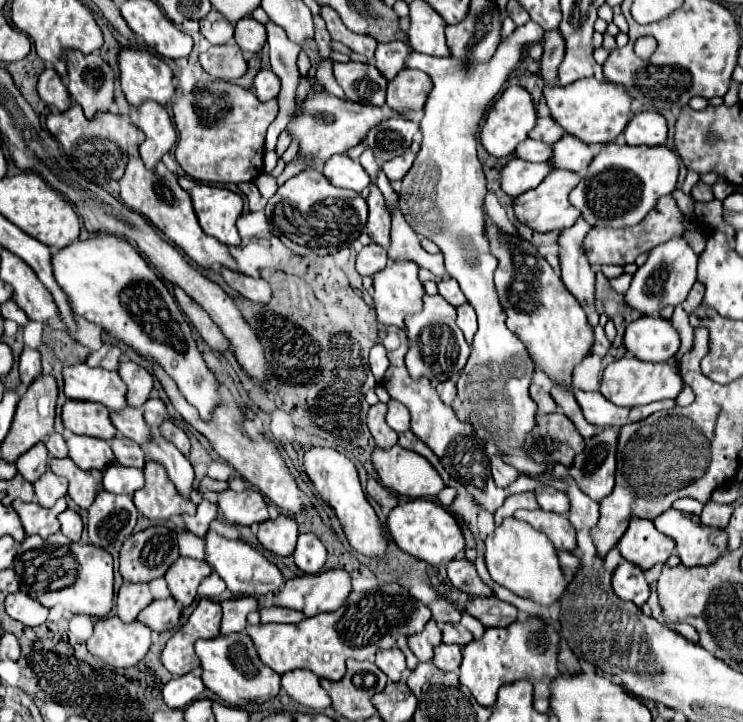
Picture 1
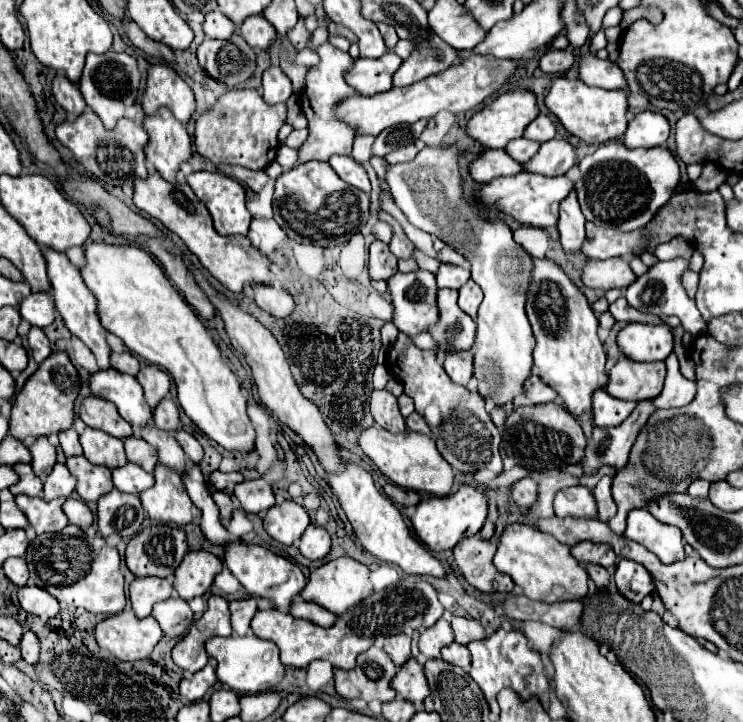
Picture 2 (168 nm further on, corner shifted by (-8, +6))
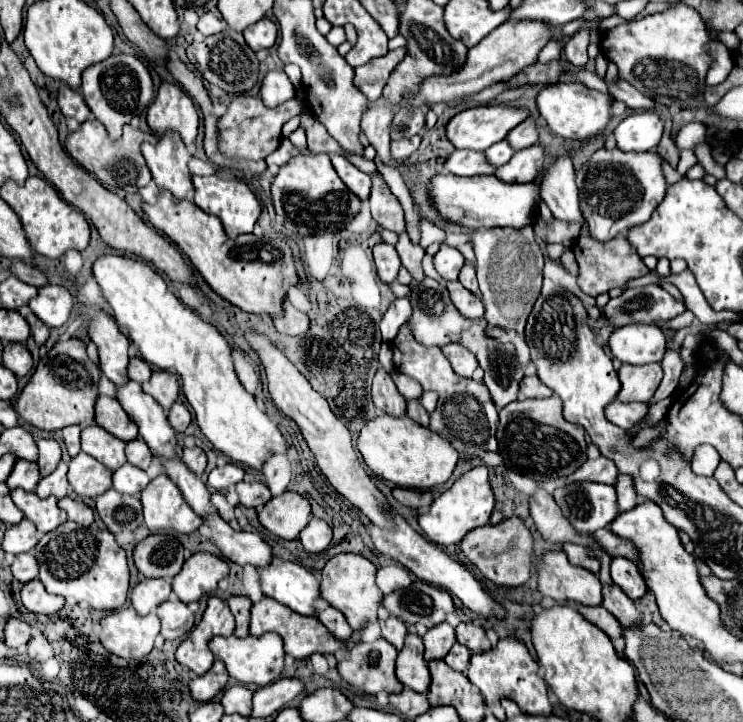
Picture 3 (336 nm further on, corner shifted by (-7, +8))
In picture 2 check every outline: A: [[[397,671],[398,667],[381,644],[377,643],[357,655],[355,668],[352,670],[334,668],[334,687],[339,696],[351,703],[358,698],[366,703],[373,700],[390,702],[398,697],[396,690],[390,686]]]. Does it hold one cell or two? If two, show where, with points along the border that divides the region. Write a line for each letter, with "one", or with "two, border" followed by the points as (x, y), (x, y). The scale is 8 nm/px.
A: one

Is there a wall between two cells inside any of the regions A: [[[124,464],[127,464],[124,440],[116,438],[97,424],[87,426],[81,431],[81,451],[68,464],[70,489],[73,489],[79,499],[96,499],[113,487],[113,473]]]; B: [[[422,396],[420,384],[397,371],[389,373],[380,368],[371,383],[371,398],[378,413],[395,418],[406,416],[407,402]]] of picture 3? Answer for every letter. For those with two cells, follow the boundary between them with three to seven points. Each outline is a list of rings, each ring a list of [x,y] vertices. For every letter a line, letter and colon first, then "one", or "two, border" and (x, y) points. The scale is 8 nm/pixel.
A: two, border (80, 451), (95, 457), (112, 473)
B: two, border (391, 373), (390, 377), (395, 388), (407, 401)

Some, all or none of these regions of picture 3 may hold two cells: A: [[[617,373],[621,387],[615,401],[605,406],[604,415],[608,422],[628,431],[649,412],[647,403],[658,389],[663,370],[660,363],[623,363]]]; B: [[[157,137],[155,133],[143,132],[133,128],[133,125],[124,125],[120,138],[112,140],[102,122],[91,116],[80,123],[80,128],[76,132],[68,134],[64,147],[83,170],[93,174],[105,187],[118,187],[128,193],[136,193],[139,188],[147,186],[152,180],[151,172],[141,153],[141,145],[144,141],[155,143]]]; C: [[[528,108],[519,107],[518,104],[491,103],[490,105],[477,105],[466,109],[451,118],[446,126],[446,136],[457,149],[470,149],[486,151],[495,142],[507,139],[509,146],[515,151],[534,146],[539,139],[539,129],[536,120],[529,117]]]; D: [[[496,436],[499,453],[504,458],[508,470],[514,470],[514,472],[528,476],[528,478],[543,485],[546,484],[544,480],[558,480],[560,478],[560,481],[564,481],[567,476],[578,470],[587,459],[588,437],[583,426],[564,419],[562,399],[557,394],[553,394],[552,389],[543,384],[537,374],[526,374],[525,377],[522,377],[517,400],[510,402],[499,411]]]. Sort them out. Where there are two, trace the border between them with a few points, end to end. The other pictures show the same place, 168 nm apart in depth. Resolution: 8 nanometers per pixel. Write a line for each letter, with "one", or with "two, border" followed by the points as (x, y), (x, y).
A: two, border (615, 399), (622, 402), (636, 401), (646, 403)
B: one
C: two, border (528, 117), (520, 121), (505, 136), (506, 138)
D: two, border (552, 395), (543, 398), (517, 399)

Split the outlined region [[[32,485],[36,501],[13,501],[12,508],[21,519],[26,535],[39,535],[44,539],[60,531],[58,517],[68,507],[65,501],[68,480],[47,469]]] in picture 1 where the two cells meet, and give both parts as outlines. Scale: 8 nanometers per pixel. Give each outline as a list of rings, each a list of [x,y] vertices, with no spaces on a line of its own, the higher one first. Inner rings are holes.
[[[47,469],[38,480],[32,482],[35,500],[44,508],[51,508],[59,498],[68,495],[68,480]]]
[[[59,498],[51,508],[44,508],[37,501],[13,501],[12,508],[21,519],[26,535],[39,535],[44,539],[60,531],[58,517],[68,507],[65,499]]]

